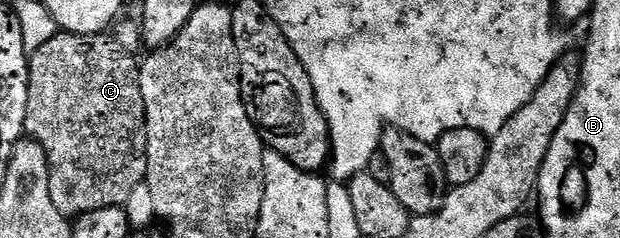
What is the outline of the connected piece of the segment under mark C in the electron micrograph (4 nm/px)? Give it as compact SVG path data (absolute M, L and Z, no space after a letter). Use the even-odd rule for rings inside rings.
M57 32L28 59L28 103L24 128L27 137L40 142L50 164L50 200L63 218L75 220L98 208L123 208L134 188L148 177L148 133L142 100L140 62L111 33Z

